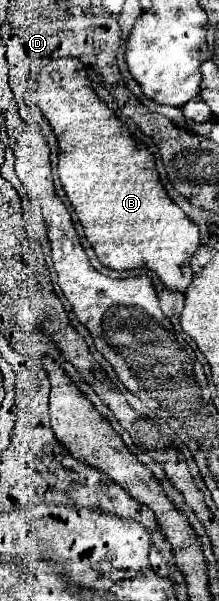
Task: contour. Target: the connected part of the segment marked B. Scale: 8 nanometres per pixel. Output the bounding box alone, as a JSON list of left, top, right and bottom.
[35,58,201,292]

